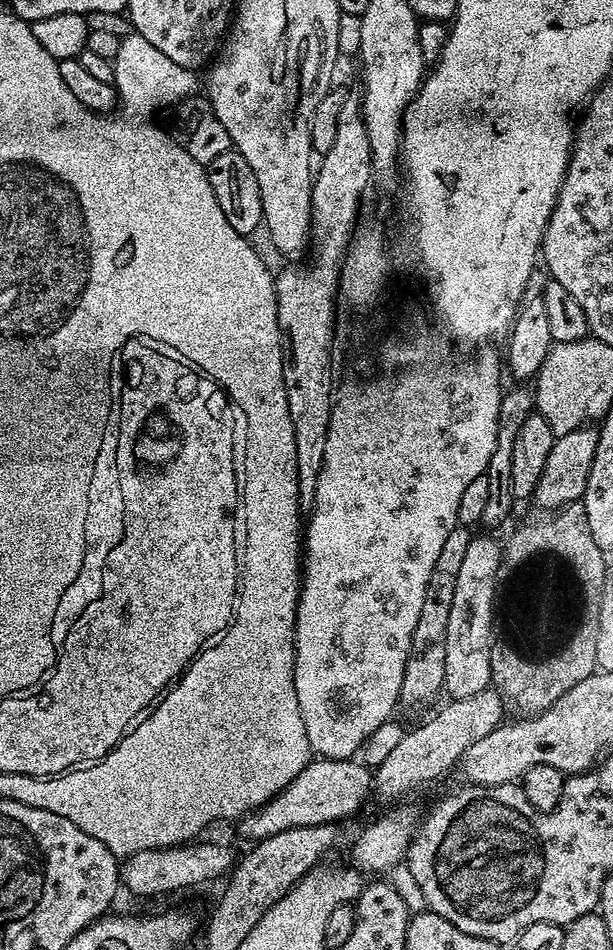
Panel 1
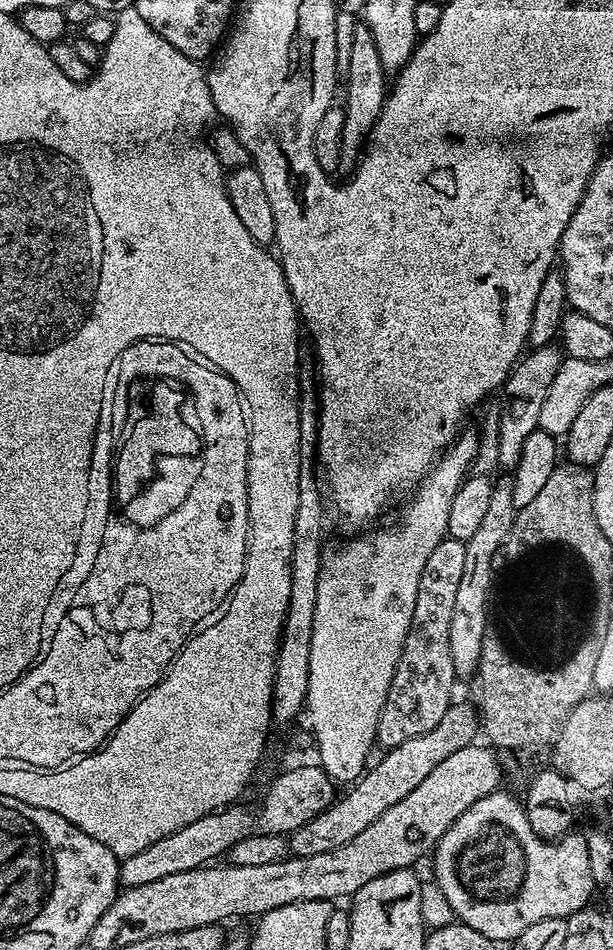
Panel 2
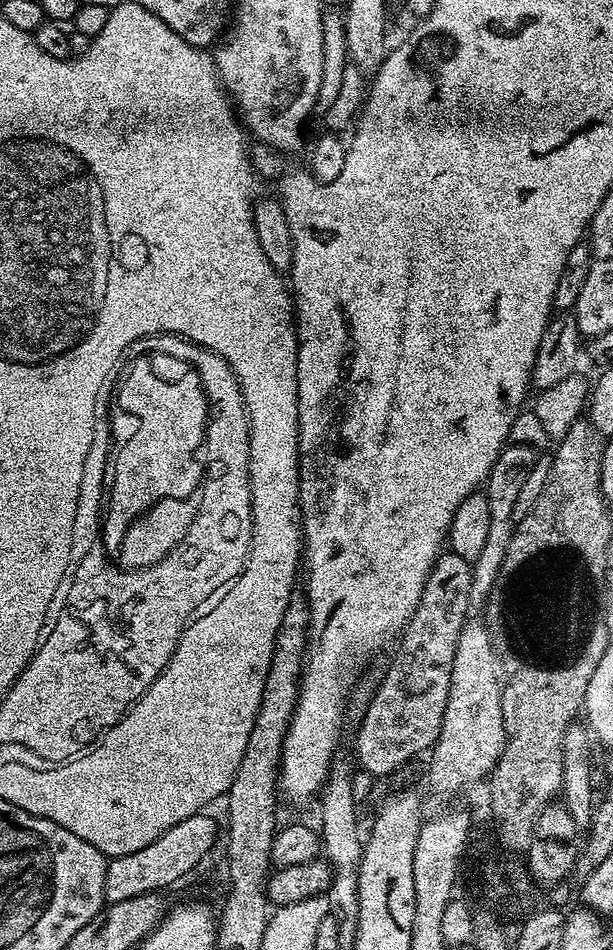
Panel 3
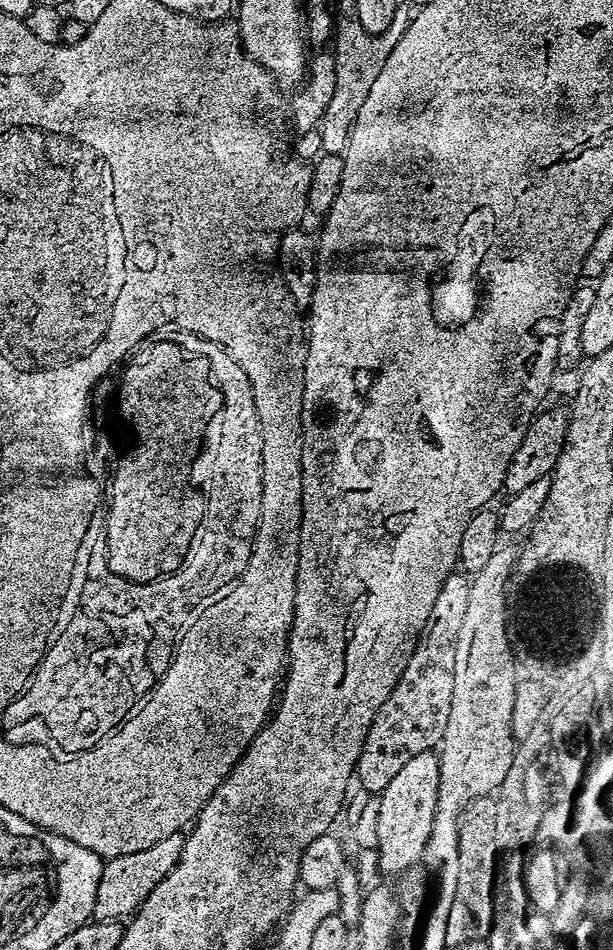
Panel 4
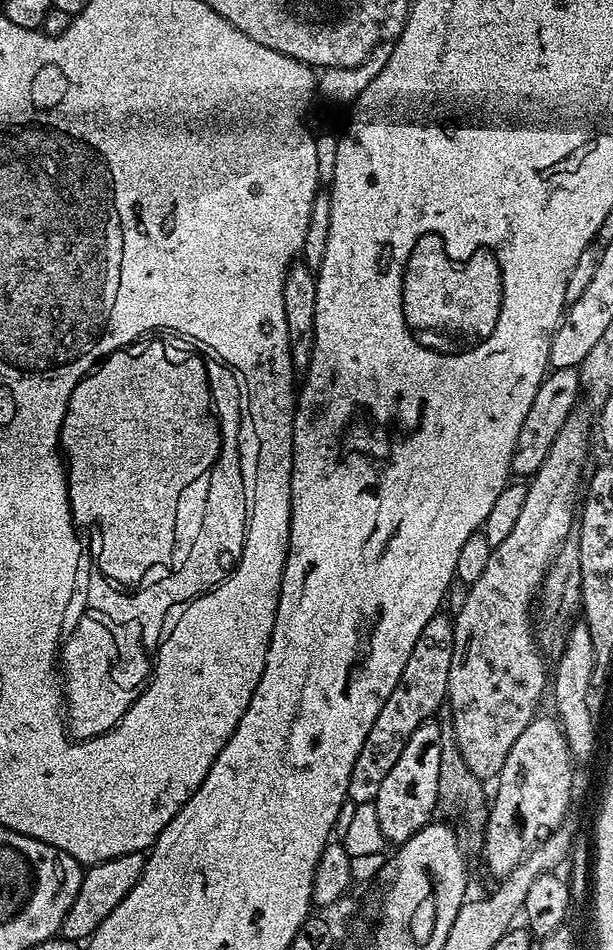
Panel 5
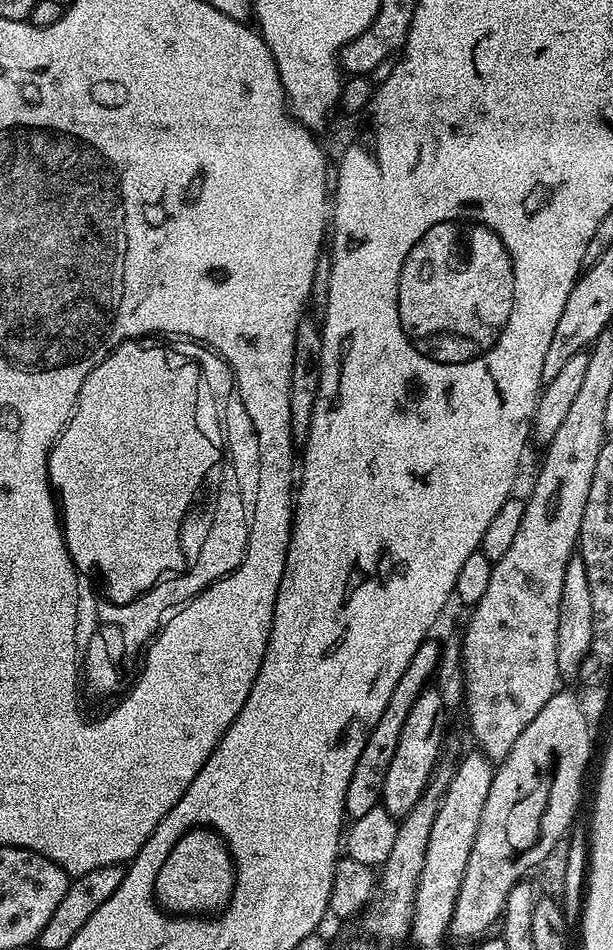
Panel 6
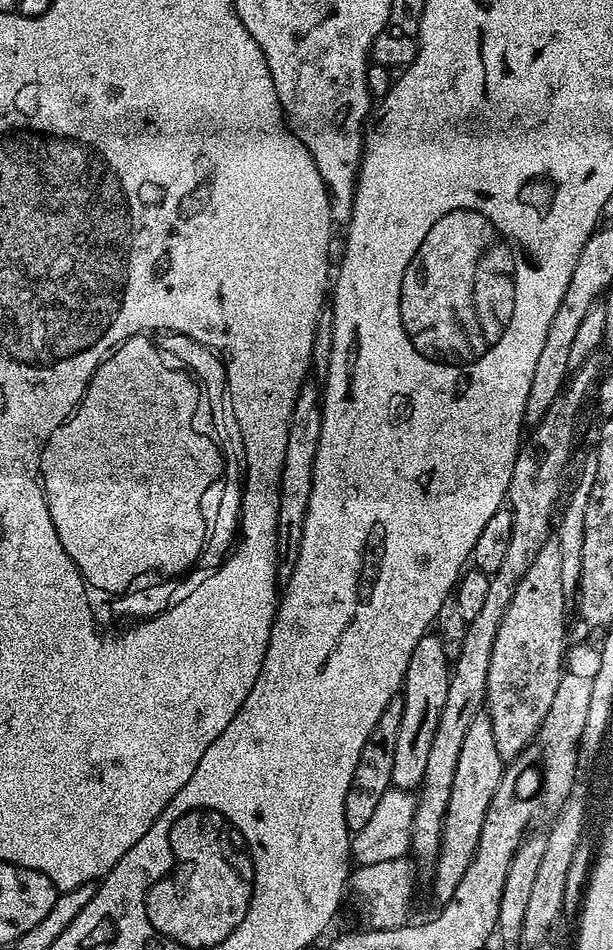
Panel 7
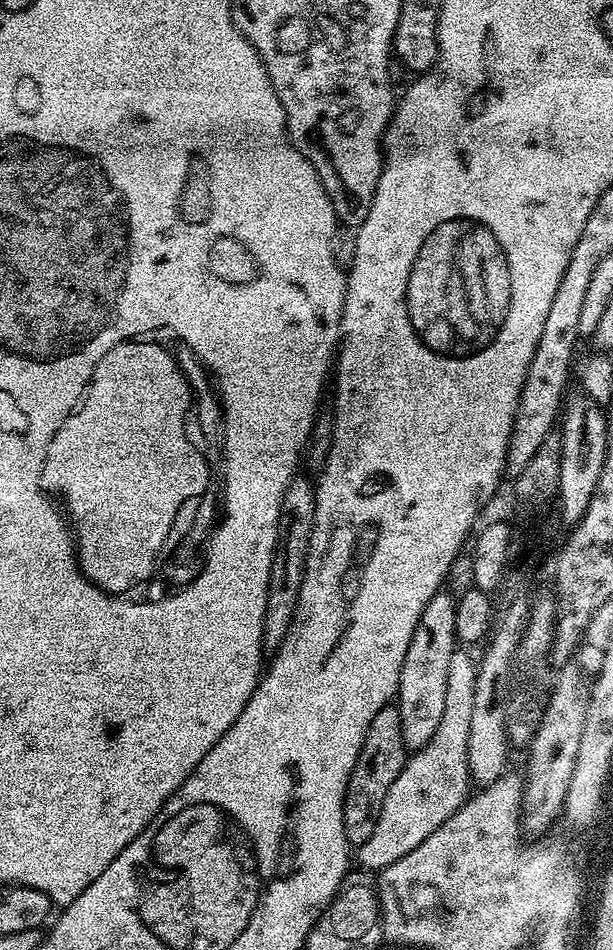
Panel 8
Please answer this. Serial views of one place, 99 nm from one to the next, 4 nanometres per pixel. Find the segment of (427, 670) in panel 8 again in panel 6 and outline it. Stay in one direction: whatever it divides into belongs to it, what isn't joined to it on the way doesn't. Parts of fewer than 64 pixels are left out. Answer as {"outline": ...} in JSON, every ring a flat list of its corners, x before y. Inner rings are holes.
{"outline":[[435,686,425,688,418,702,414,702,414,707,410,710,409,717,406,718,406,726,402,726,402,738,398,738,398,750,394,750,390,770,386,770,382,806,391,816,397,818,405,816,413,809,418,798,422,798,422,790,446,743,444,717,446,717,446,711,442,704,442,694]]}

